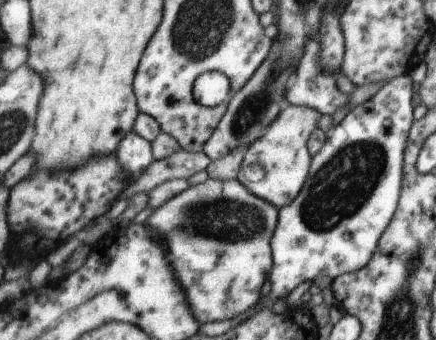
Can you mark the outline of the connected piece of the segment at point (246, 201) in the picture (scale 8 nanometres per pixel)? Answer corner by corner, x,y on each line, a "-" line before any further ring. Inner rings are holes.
209,178
200,186
190,186
179,196
158,207
148,217
148,226
162,232
166,254
186,288
187,302
190,302
192,312
200,324
236,318
258,302
264,272
272,268
270,240
276,228
276,216
279,214
274,204
253,195
237,178

